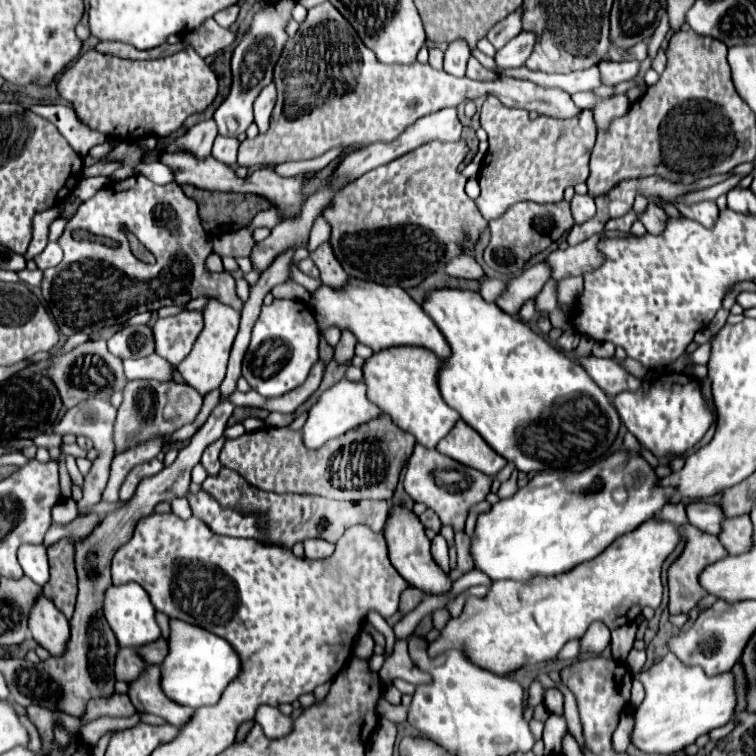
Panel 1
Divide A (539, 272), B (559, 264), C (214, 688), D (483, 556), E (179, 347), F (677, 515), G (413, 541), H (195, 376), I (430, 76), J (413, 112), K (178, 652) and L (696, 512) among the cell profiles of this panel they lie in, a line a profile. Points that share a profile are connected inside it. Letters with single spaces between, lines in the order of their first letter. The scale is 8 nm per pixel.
A
B
C K
D
E
F
G
H
I J
L

